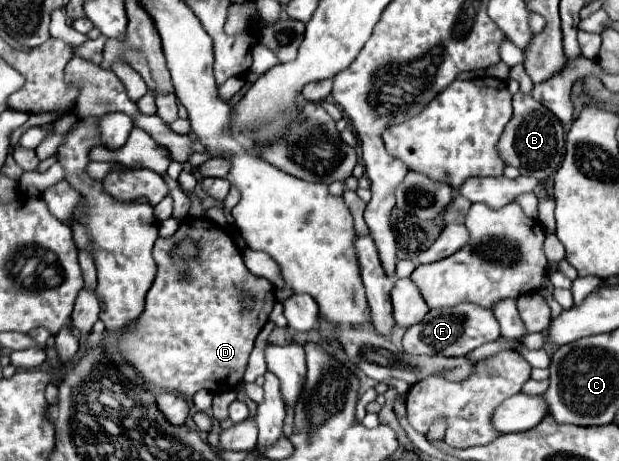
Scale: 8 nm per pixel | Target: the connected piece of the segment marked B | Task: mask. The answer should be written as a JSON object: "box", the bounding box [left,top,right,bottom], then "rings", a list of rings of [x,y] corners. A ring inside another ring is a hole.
{"box":[496,94,564,180],"rings":[[[514,94],[514,116],[506,124],[502,138],[496,146],[498,156],[504,160],[504,164],[518,168],[524,176],[532,176],[536,180],[544,180],[550,174],[556,172],[556,168],[562,164],[564,158],[564,128],[560,120],[544,108],[540,102],[536,102],[530,94]],[[558,134],[560,134],[560,148],[558,148]]]}

